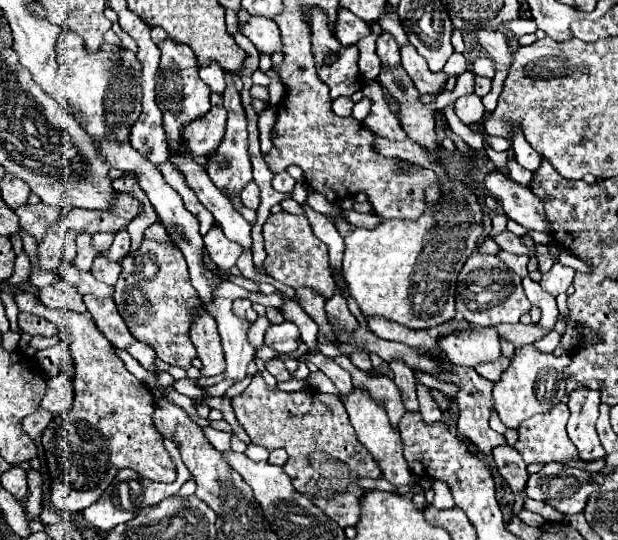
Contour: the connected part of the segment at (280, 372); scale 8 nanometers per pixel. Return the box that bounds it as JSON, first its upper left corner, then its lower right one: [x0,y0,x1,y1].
[266,358,290,382]

